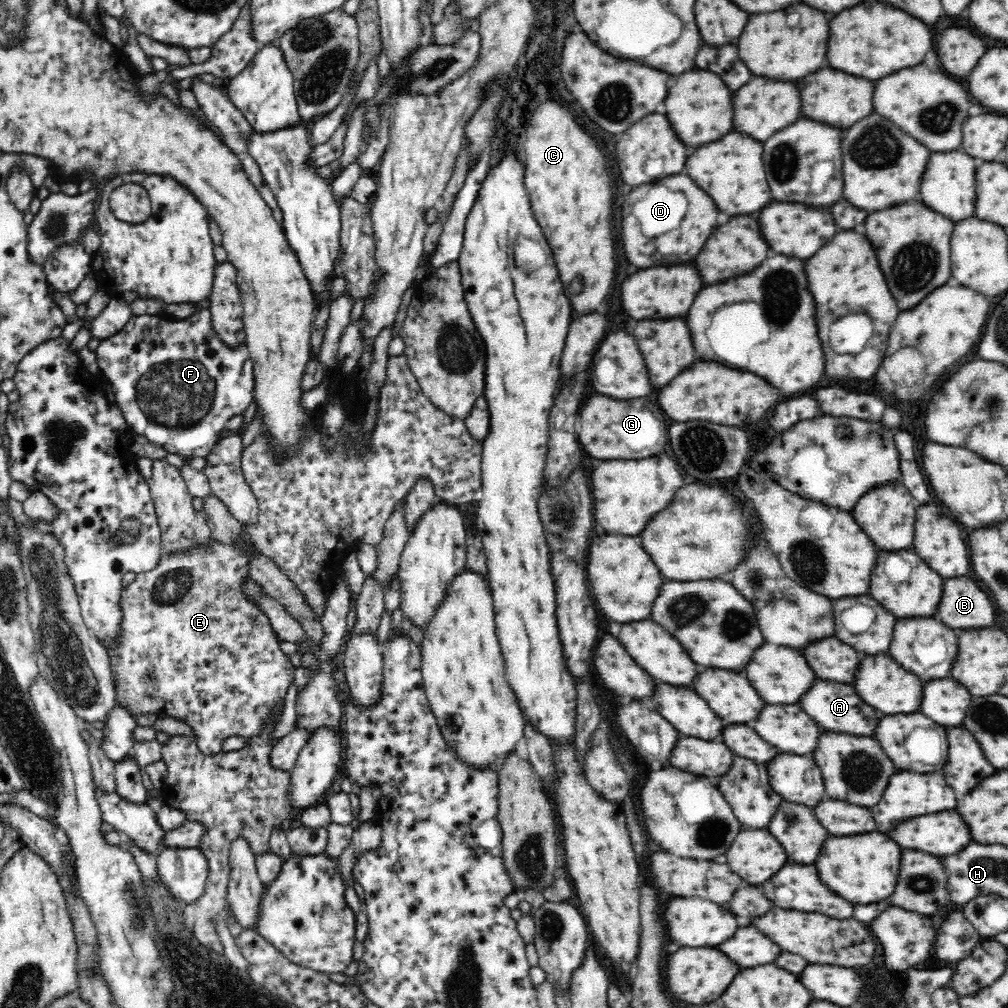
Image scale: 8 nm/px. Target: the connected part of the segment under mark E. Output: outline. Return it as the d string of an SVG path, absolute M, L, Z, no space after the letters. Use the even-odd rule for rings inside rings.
M404 354L398 356L398 358L389 358L387 361L386 380L384 380L384 384L377 396L373 427L371 428L372 430L368 430L368 442L363 445L363 451L360 453L361 440L359 439L363 430L360 427L360 419L362 419L364 410L366 410L367 395L360 396L356 392L358 392L358 388L364 384L365 380L366 373L362 373L362 369L358 366L352 369L350 374L343 372L342 360L339 360L336 356L335 369L331 370L330 374L330 396L327 397L326 401L318 404L316 410L310 410L306 414L306 422L301 426L303 440L299 441L299 444L294 445L293 448L286 448L285 451L278 452L273 446L273 434L268 428L264 428L264 431L260 432L252 440L252 444L246 446L242 454L242 468L248 485L252 487L252 491L256 495L259 509L258 516L254 521L241 523L238 539L232 539L229 543L222 543L221 540L215 539L214 536L210 535L209 539L201 540L201 543L194 544L189 549L178 549L174 552L162 553L158 564L153 569L136 573L134 582L126 586L126 588L122 588L121 607L122 613L124 613L124 618L122 618L122 640L118 650L113 651L110 662L115 682L115 700L126 702L136 712L137 716L155 714L158 717L168 716L187 722L188 726L192 728L198 747L208 755L222 750L221 744L223 740L230 736L242 736L245 738L262 736L262 732L268 730L270 723L273 723L274 720L279 720L282 714L280 714L278 708L282 707L290 686L295 684L295 666L288 660L288 654L280 648L280 637L276 634L268 615L260 607L260 603L256 599L248 597L248 593L246 593L247 581L252 580L250 576L250 560L254 560L254 556L265 556L267 559L270 559L270 562L285 576L286 580L290 581L295 590L303 596L303 601L311 610L313 616L316 619L321 619L324 616L324 612L326 612L329 595L336 590L337 584L340 583L339 579L342 578L342 563L345 562L346 556L358 552L358 548L362 544L377 546L382 542L383 528L395 502L405 498L410 487L420 475L428 475L432 479L434 492L439 500L460 506L464 503L472 502L480 495L482 489L481 462L483 442L474 439L474 436L469 432L469 428L466 427L466 423L462 419L447 415L443 410L436 408L422 394L417 378L408 368L408 362L406 362ZM331 403L337 403L341 407L343 419L336 434L325 435L327 430L322 422L325 420L326 408ZM330 440L335 440L335 444L330 445Z

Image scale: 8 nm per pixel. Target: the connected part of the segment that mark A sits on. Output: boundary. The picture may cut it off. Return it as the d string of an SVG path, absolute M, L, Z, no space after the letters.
M816 682L814 688L802 698L802 708L820 722L822 728L834 732L848 732L854 736L874 736L880 714L874 706L866 704L850 684L834 684L834 682Z

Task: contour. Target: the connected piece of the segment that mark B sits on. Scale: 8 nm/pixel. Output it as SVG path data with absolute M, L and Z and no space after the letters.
M952 578L944 584L938 616L950 628L986 628L996 620L990 596L970 578Z

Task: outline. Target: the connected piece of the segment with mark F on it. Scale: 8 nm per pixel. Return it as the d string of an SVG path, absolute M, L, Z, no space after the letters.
M207 308L183 320L163 314L134 316L118 334L102 340L95 352L99 373L111 385L115 402L133 433L174 454L206 458L217 444L227 420L242 415L254 400L256 379L249 348L245 344L228 348L218 339Z

